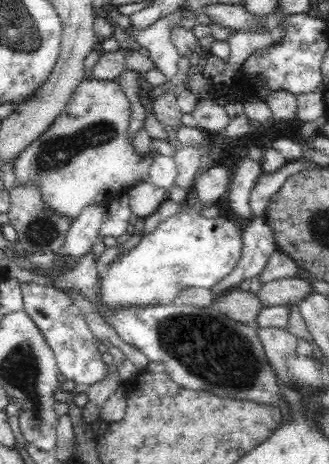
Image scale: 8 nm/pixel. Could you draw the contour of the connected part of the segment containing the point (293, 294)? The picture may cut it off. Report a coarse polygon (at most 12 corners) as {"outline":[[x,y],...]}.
{"outline":[[280,278],[256,294],[264,308],[292,306],[312,294],[308,280]]}

